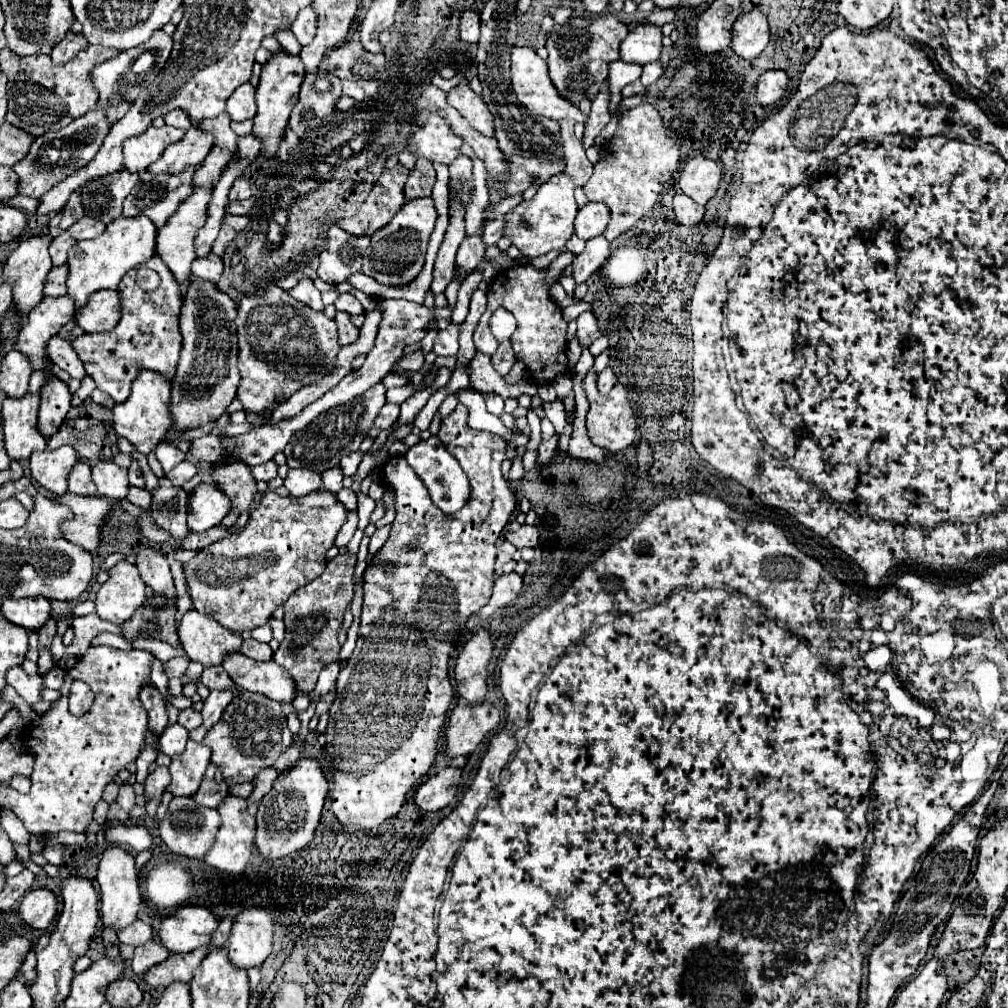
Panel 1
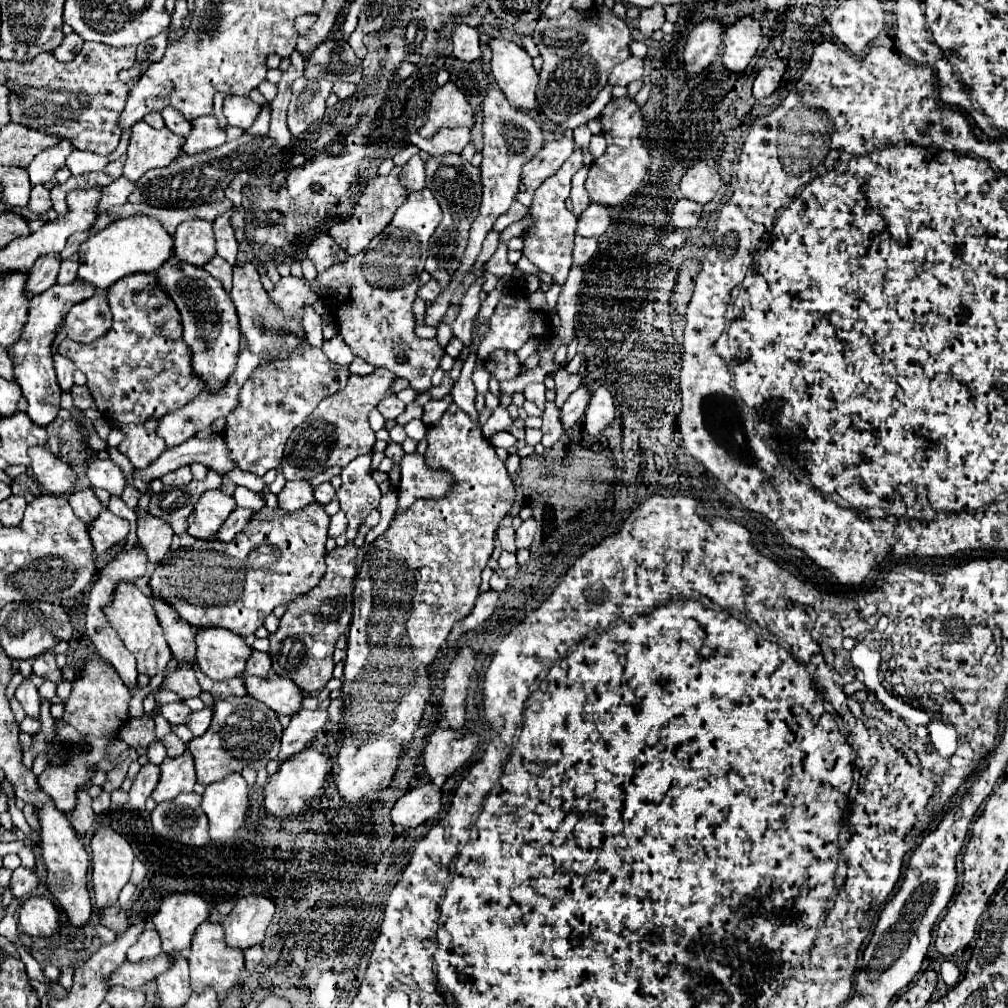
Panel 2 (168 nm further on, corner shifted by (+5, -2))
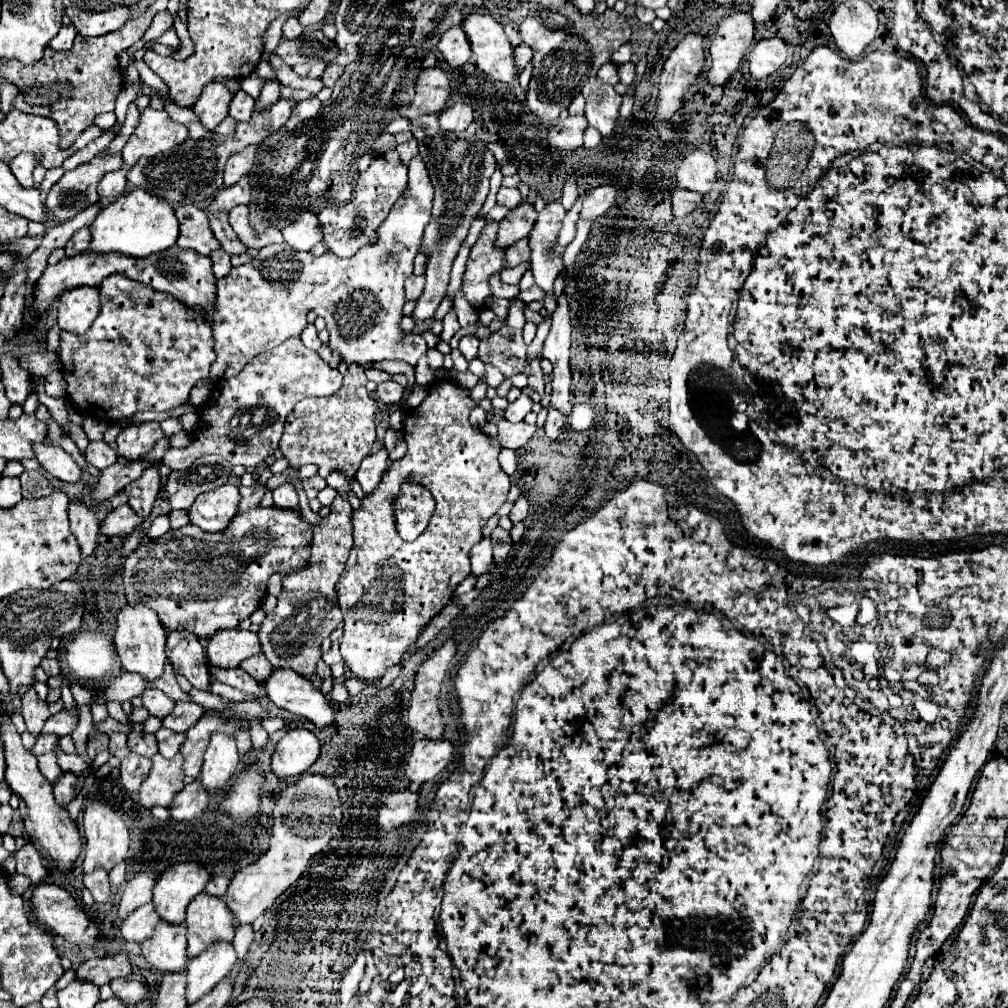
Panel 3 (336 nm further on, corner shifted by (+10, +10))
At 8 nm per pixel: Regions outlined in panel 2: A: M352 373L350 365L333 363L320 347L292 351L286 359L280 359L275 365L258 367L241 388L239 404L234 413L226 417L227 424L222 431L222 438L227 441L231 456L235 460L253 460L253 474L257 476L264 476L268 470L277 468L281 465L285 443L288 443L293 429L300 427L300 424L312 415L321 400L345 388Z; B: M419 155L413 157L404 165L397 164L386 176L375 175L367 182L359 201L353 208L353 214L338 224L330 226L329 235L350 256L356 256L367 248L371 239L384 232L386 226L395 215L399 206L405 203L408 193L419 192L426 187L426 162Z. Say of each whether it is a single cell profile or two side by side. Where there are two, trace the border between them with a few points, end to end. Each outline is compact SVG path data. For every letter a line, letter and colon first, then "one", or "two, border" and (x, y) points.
A: one
B: two, border (401, 166), (398, 179), (400, 185), (407, 193)

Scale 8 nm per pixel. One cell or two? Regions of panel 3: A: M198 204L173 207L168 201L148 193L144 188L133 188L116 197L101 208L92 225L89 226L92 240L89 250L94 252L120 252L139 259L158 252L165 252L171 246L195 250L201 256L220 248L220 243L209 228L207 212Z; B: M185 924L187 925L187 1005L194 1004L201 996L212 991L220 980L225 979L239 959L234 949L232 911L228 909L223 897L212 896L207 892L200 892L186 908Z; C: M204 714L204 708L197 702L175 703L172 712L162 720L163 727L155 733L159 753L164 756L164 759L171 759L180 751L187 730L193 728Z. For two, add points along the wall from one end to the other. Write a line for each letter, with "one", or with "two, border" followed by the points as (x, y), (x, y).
A: two, border (175, 207), (174, 212), (178, 220), (176, 244)
B: two, border (232, 941), (212, 941), (197, 955), (189, 958)
C: two, border (162, 727), (168, 727), (176, 732), (183, 732), (185, 734)

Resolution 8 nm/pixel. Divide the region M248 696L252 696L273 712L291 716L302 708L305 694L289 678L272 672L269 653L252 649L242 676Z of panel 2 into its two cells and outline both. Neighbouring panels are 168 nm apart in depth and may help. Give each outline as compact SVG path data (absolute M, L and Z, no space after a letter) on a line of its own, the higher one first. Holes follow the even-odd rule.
M252 649L249 658L246 660L244 673L259 678L268 677L272 672L272 662L269 653Z
M274 672L265 678L246 673L242 674L240 678L245 684L248 696L265 704L278 715L291 716L302 708L302 699L305 694L289 678L283 678Z

